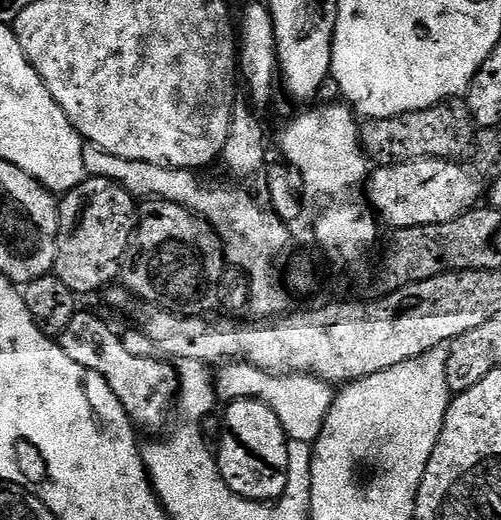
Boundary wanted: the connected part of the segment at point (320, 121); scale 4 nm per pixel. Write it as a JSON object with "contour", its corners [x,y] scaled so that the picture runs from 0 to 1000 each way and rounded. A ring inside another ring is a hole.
{"contour":[[[691,198],[621,208],[589,223],[557,262],[565,300],[597,329],[605,362],[621,377],[685,377],[699,362],[727,352],[737,338],[737,310],[713,263],[713,223]]]}

